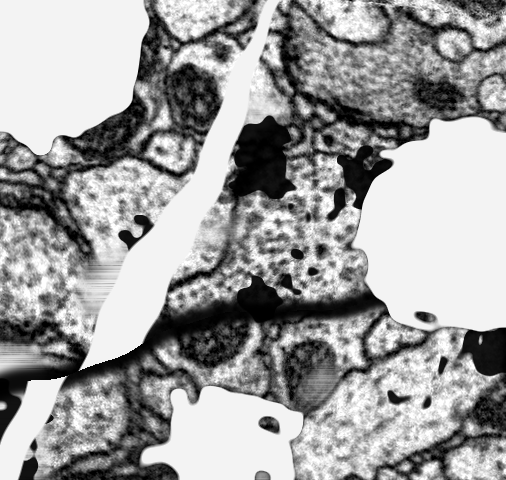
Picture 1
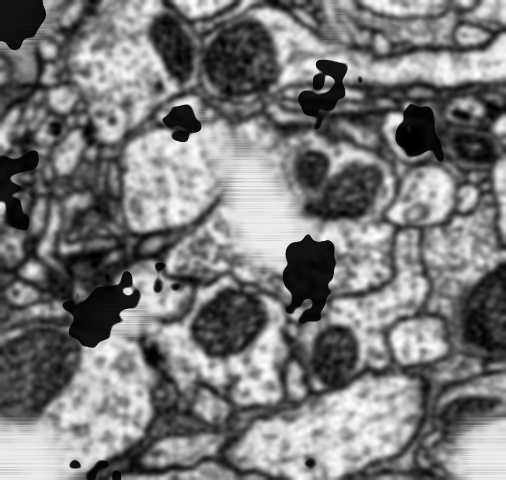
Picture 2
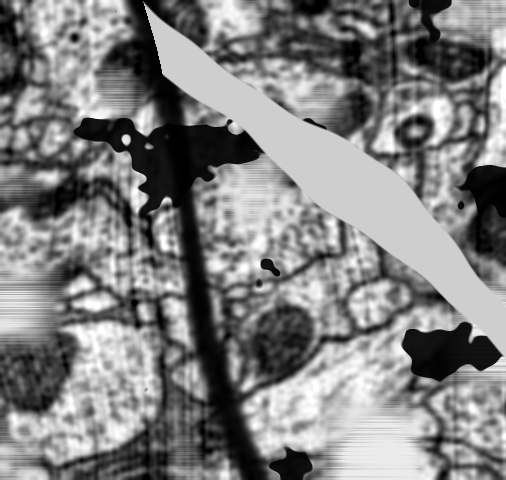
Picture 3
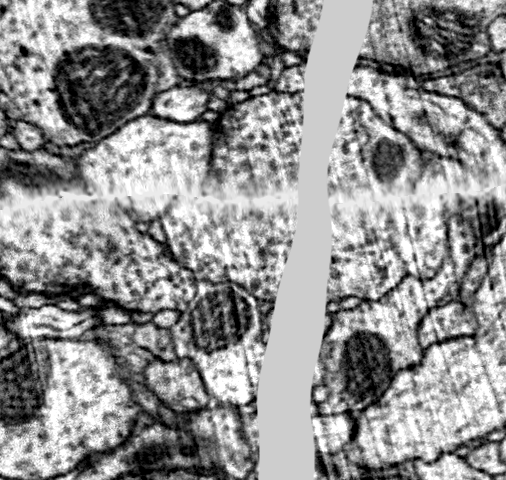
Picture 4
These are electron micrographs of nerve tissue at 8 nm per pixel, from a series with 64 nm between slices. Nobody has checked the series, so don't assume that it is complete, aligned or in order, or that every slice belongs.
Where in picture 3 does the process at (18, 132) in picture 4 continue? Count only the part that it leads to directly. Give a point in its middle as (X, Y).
(56, 137)

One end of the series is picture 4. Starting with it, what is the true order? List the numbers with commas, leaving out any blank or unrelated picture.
4, 1, 3, 2

